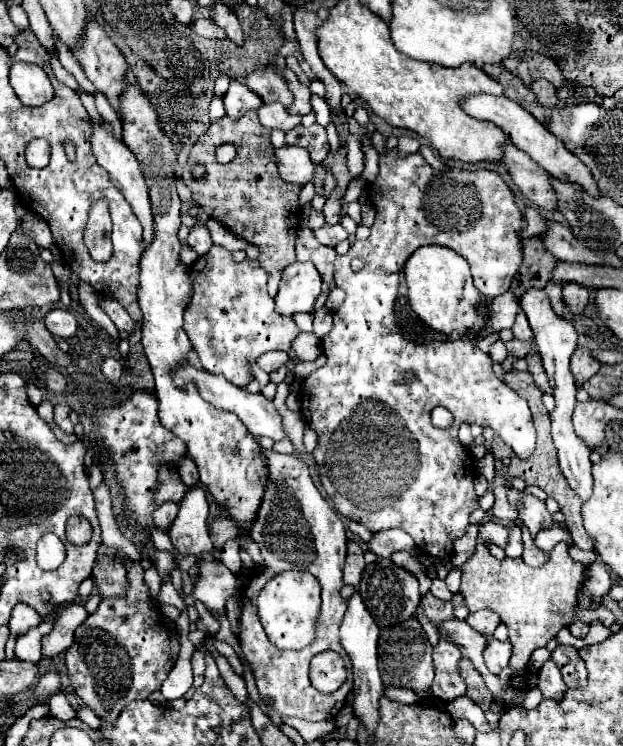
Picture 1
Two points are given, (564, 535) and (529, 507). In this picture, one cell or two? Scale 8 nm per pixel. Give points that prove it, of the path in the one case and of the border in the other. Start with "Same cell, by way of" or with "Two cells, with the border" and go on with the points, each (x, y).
Two cells, with the border (534, 539), (542, 530), (545, 530), (546, 528), (551, 528), (555, 523)

